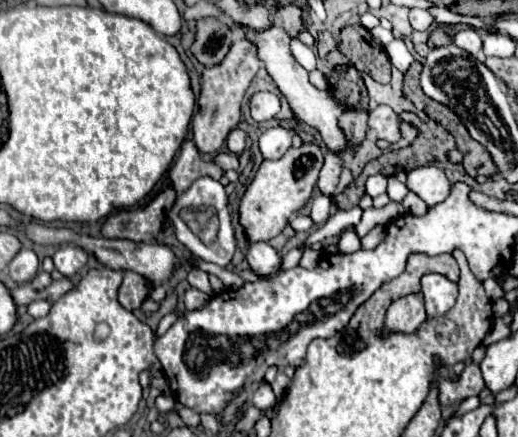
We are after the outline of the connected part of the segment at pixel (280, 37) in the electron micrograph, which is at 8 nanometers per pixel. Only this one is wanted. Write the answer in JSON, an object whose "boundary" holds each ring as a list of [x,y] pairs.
{"boundary":[[[271,27],[269,31],[263,31],[263,33],[257,33],[253,29],[245,29],[247,33],[247,39],[253,41],[259,49],[259,59],[263,61],[267,73],[271,75],[271,79],[275,81],[275,85],[279,87],[279,91],[285,95],[285,99],[289,101],[293,113],[303,119],[309,127],[313,127],[321,137],[323,137],[323,143],[327,147],[327,155],[325,155],[325,165],[321,169],[321,175],[319,175],[319,191],[323,195],[331,195],[339,183],[339,175],[341,175],[341,153],[347,149],[347,141],[343,131],[338,126],[338,119],[344,111],[345,107],[329,93],[329,91],[319,91],[317,87],[313,87],[309,83],[309,75],[307,71],[295,61],[295,57],[291,55],[289,51],[289,41],[291,37],[279,29],[279,27]]]}

